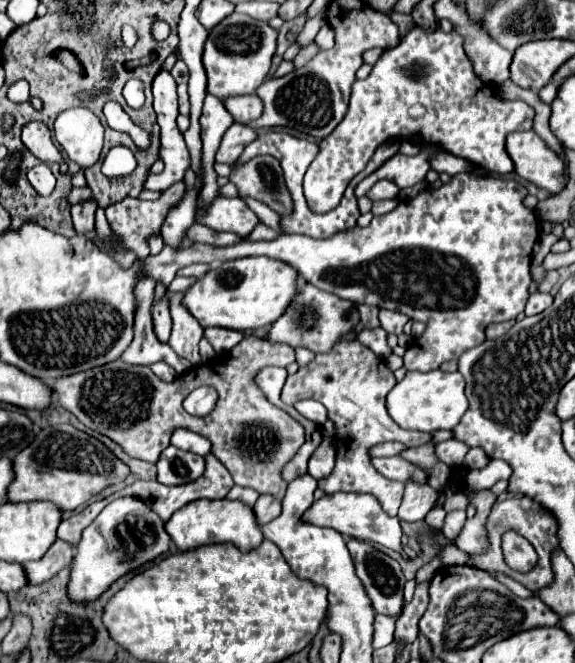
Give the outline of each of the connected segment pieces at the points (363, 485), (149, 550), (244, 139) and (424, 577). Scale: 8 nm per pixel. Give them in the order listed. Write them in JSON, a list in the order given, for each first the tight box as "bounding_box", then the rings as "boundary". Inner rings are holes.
[{"bounding_box":[282,339,430,515],"boundary":[[[342,339],[330,353],[320,353],[308,367],[300,367],[296,375],[288,375],[282,389],[282,401],[294,405],[300,399],[316,399],[328,409],[328,419],[334,423],[336,465],[332,473],[318,481],[324,493],[354,491],[372,493],[388,515],[396,515],[402,503],[404,485],[380,475],[371,463],[370,449],[385,441],[400,441],[406,447],[418,447],[430,441],[430,433],[402,429],[386,409],[386,395],[398,383],[392,369],[364,347],[358,339]],[[352,447],[352,457],[350,457]]]},{"bounding_box":[68,497,170,601],"boundary":[[[120,497],[108,503],[100,515],[82,531],[82,539],[76,547],[68,595],[74,601],[90,601],[104,593],[118,577],[138,569],[146,561],[156,559],[170,549],[170,535],[166,533],[162,519],[140,499]]]},{"bounding_box":[216,123,256,165],"boundary":[[[234,123],[222,137],[216,161],[218,163],[228,163],[232,165],[244,151],[244,147],[256,139],[256,131],[252,127],[246,127],[242,123]]]},{"bounding_box":[416,553,442,583],"boundary":[[[440,553],[430,561],[430,563],[426,563],[426,565],[422,565],[420,569],[418,569],[418,573],[416,573],[416,583],[422,583],[422,581],[430,581],[432,579],[432,575],[440,569],[440,565],[442,565],[442,559],[440,559]]]}]

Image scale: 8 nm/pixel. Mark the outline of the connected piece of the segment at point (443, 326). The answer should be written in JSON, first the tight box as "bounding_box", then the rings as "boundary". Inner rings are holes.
{"bounding_box":[148,173,538,371],"boundary":[[[474,173],[454,175],[440,189],[424,189],[414,199],[400,201],[396,209],[386,215],[374,217],[368,227],[352,227],[348,231],[338,231],[328,239],[312,239],[304,235],[278,235],[272,241],[252,241],[240,239],[234,245],[214,247],[204,243],[192,243],[188,249],[172,249],[164,243],[158,255],[148,257],[148,271],[156,281],[168,285],[176,271],[192,263],[220,265],[230,259],[266,255],[288,263],[298,271],[298,275],[324,291],[330,291],[352,303],[376,305],[382,309],[392,309],[408,315],[414,321],[426,323],[426,331],[414,339],[406,349],[404,367],[416,371],[438,369],[446,361],[456,361],[464,351],[486,341],[486,327],[492,323],[502,323],[514,319],[524,311],[528,301],[530,279],[530,253],[538,239],[538,217],[532,209],[522,205],[526,197],[524,185],[514,179],[482,177]]]}

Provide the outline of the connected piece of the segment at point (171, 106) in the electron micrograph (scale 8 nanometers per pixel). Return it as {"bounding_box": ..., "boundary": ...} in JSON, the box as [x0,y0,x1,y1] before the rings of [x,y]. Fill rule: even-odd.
{"bounding_box":[144,73,190,191],"boundary":[[[158,73],[158,77],[154,78],[152,84],[153,108],[158,115],[158,125],[160,125],[160,155],[164,161],[164,171],[160,175],[148,175],[144,189],[150,191],[166,191],[166,187],[170,187],[172,183],[184,179],[184,171],[190,167],[190,155],[188,149],[184,145],[184,137],[176,125],[176,117],[178,117],[178,95],[176,95],[176,81],[170,73],[166,73],[164,77],[160,77],[162,73]],[[160,91],[160,93],[156,93]],[[162,105],[162,107],[160,107]]]}

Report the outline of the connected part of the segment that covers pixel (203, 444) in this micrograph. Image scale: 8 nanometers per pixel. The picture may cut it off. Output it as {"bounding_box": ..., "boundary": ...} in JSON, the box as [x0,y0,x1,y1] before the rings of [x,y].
{"bounding_box":[172,429,210,457],"boundary":[[[176,429],[176,431],[174,431],[174,435],[172,435],[172,445],[176,445],[178,449],[184,449],[184,451],[202,455],[202,457],[210,453],[210,443],[208,443],[208,439],[204,439],[202,435],[184,431],[184,429]]]}

